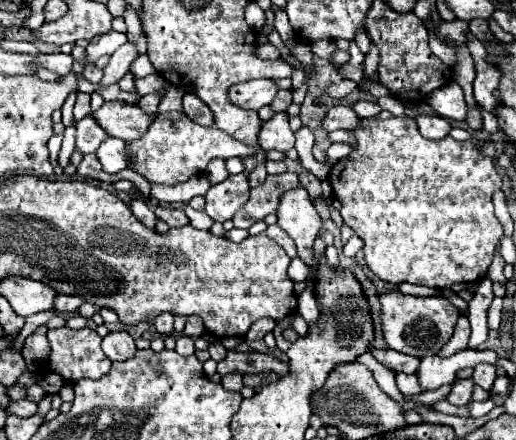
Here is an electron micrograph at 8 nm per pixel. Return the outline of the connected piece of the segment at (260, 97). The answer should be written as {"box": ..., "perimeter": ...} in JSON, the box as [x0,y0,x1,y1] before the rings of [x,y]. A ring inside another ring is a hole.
{"box":[230,79,280,111],"perimeter":[[[258,79],[248,83],[238,83],[230,89],[230,101],[244,109],[258,111],[264,105],[270,105],[280,87],[274,79]]]}

